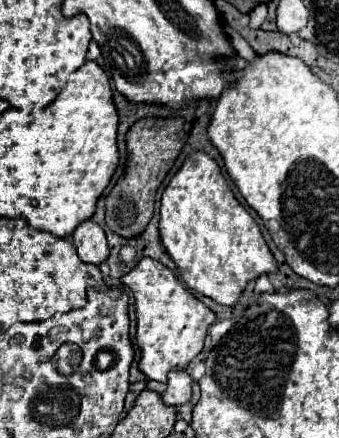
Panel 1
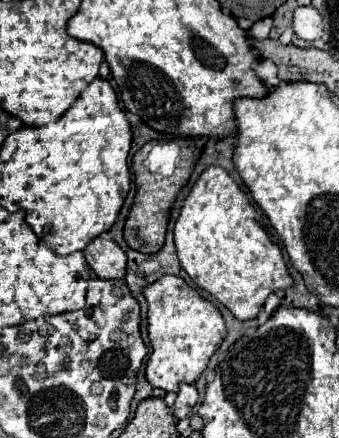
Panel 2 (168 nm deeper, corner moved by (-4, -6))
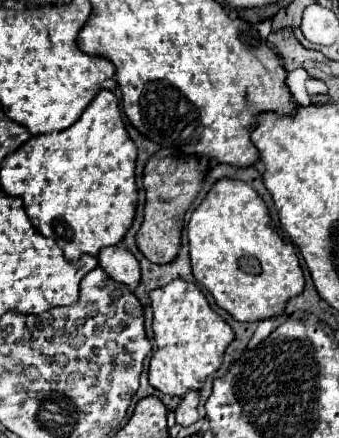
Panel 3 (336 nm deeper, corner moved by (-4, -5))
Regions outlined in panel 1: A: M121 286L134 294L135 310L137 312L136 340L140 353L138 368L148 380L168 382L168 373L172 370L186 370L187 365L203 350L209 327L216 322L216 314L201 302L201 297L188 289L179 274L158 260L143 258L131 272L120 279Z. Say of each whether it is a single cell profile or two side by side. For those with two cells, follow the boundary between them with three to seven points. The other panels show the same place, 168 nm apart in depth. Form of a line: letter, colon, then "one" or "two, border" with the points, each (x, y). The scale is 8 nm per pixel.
A: one

